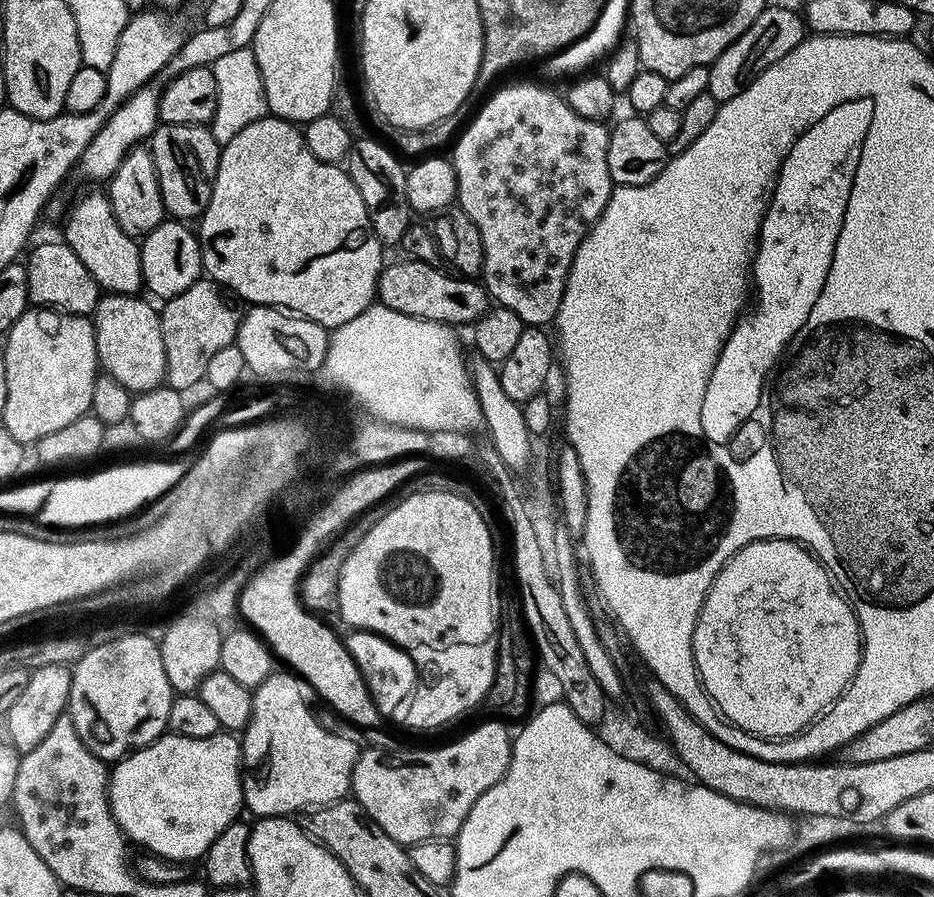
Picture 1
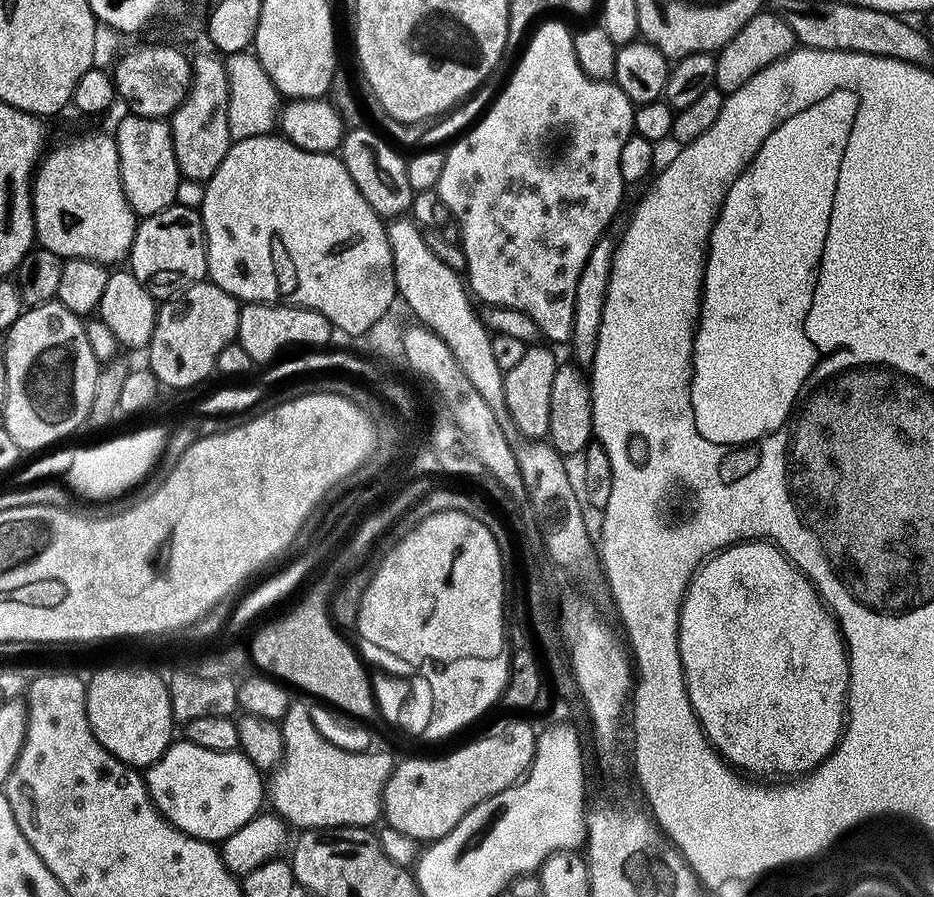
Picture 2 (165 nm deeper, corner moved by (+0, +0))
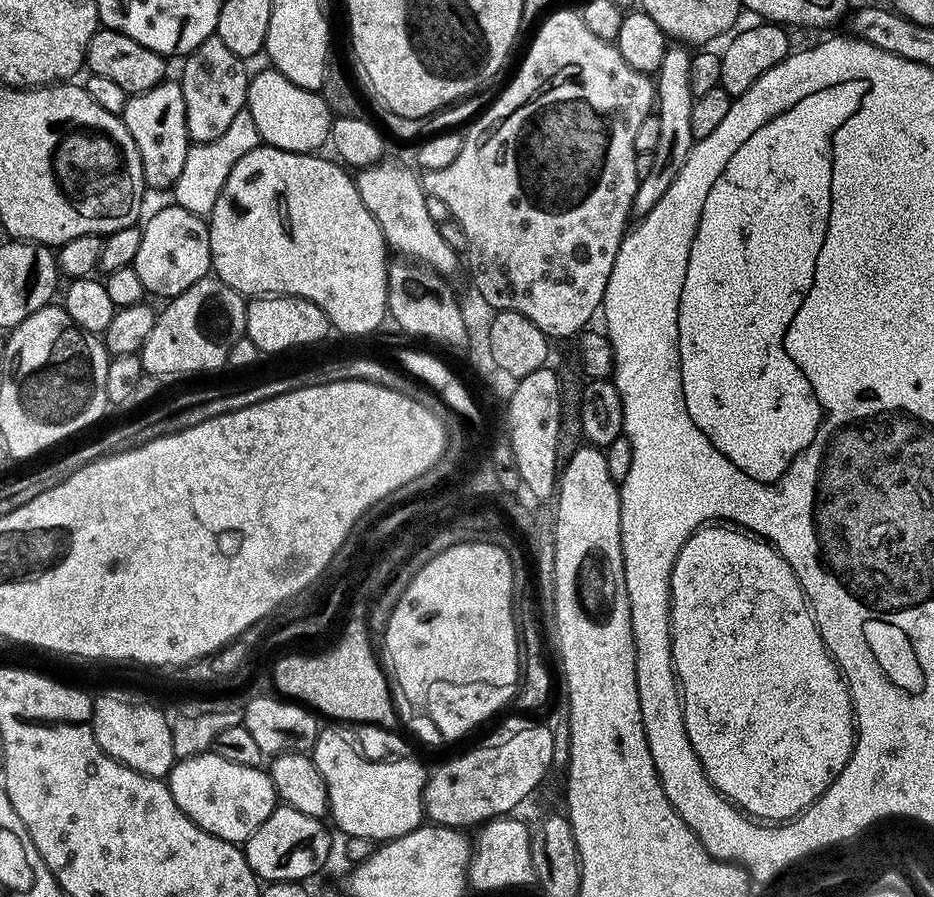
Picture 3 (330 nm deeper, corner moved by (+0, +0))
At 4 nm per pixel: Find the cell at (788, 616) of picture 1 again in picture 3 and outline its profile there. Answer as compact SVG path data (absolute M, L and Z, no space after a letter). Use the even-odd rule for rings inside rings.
M705 526L698 529L682 546L682 550L674 562L670 586L672 587L672 664L676 668L680 702L684 706L684 729L690 738L690 746L694 746L694 754L698 754L698 762L702 762L702 770L708 775L710 783L715 786L716 791L725 800L735 804L741 812L755 818L757 821L787 822L799 816L801 812L807 810L832 785L834 778L838 778L838 774L842 774L846 762L852 756L852 747L856 744L856 729L854 727L854 713L852 711L852 695L848 693L847 683L840 669L836 667L836 662L832 659L832 653L829 652L826 645L822 642L822 634L818 630L816 620L812 616L812 609L808 607L808 598L805 596L802 586L794 574L794 570L790 570L786 558L782 558L782 554L778 549L773 548L768 541L760 539L755 534L749 534L747 531L741 530L736 526Z

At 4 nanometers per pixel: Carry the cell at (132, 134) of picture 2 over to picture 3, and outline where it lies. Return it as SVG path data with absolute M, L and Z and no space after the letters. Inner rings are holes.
M165 79L164 83L145 92L129 95L125 102L122 119L134 146L138 146L138 158L142 158L142 174L149 189L171 189L178 182L178 176L185 165L190 147L186 130L186 102L182 90L175 79Z

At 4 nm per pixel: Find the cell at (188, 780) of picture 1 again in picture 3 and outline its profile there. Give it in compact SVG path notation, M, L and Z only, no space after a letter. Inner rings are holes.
M212 750L201 752L199 756L184 756L177 759L172 765L172 771L166 777L166 783L174 802L178 802L180 809L199 828L237 846L243 845L278 805L272 780L263 767L234 766L234 762L226 762L226 758L218 758Z

